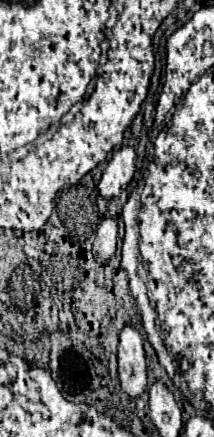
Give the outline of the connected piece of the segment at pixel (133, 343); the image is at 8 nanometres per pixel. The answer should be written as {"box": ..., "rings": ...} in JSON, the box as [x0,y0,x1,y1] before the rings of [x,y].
{"box":[118,324,146,398],"rings":[[[126,324],[120,332],[118,346],[118,376],[122,390],[132,398],[138,398],[146,390],[146,354],[140,332]]]}

